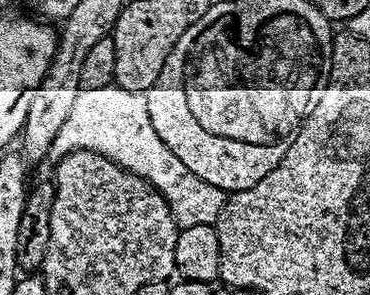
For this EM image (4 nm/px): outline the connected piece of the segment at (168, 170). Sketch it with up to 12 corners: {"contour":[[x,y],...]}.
{"contour":[[79,89],[52,139],[146,180],[182,229],[217,226],[227,190],[168,151],[145,93]]}

